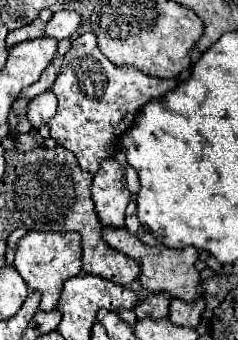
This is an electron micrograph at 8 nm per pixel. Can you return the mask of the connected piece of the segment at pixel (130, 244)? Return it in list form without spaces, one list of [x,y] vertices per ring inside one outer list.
[[[104,227],[102,229],[102,239],[112,249],[122,251],[124,255],[132,257],[140,265],[138,281],[142,283],[144,289],[148,289],[152,293],[166,291],[174,299],[182,299],[182,301],[194,301],[194,299],[202,297],[202,291],[200,291],[200,275],[198,275],[198,271],[194,267],[194,263],[198,259],[198,249],[194,249],[194,247],[168,249],[168,247],[162,247],[162,245],[150,247],[150,245],[142,243],[136,235],[130,235],[130,231],[126,231],[124,227],[120,227],[120,229],[116,229],[116,227]]]

